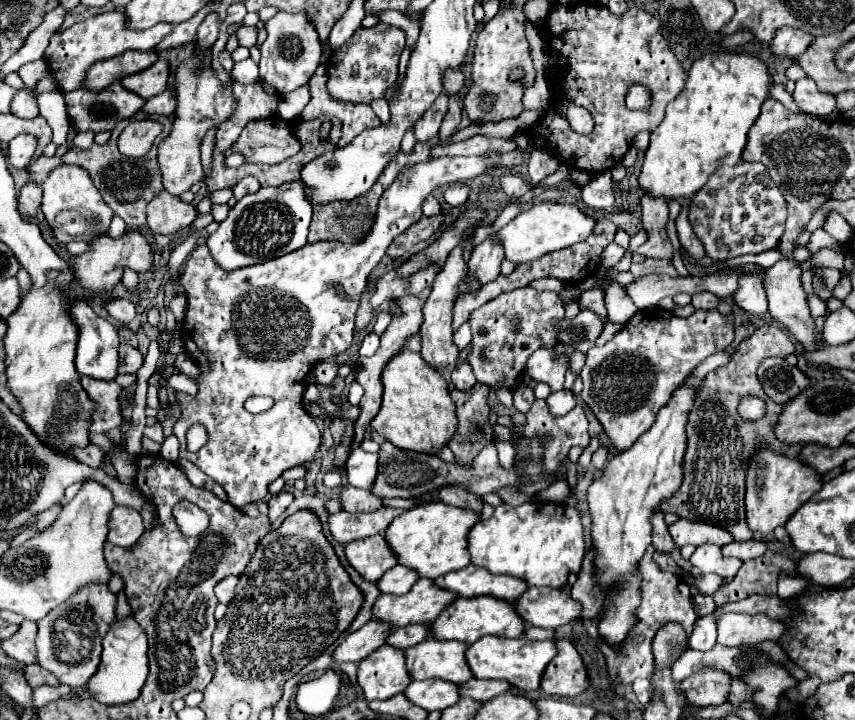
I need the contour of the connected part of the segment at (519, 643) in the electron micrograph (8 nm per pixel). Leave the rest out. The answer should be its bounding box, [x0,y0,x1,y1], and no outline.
[466,636,558,692]

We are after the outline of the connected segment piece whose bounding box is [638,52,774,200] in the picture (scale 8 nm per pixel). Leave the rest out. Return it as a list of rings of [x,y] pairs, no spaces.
[[[712,52],[694,60],[688,70],[686,88],[666,108],[666,116],[650,136],[650,146],[644,156],[644,166],[638,176],[640,186],[652,196],[668,198],[690,198],[696,194],[720,166],[732,166],[740,160],[746,146],[748,130],[756,122],[760,108],[770,98],[774,80],[768,66],[754,54],[748,52]]]

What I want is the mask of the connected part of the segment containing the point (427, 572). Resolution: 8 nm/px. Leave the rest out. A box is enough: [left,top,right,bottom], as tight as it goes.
[386,500,480,578]

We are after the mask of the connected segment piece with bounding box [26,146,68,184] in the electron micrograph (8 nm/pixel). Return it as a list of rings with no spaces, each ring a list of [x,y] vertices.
[[[61,146],[57,148],[57,152],[52,158],[48,158],[48,156],[40,156],[38,160],[34,160],[32,164],[28,164],[26,166],[26,172],[30,174],[30,178],[34,180],[34,182],[44,182],[46,180],[46,176],[48,176],[48,172],[50,172],[50,168],[56,168],[58,164],[61,162],[61,157],[67,152],[68,148],[65,146]]]

